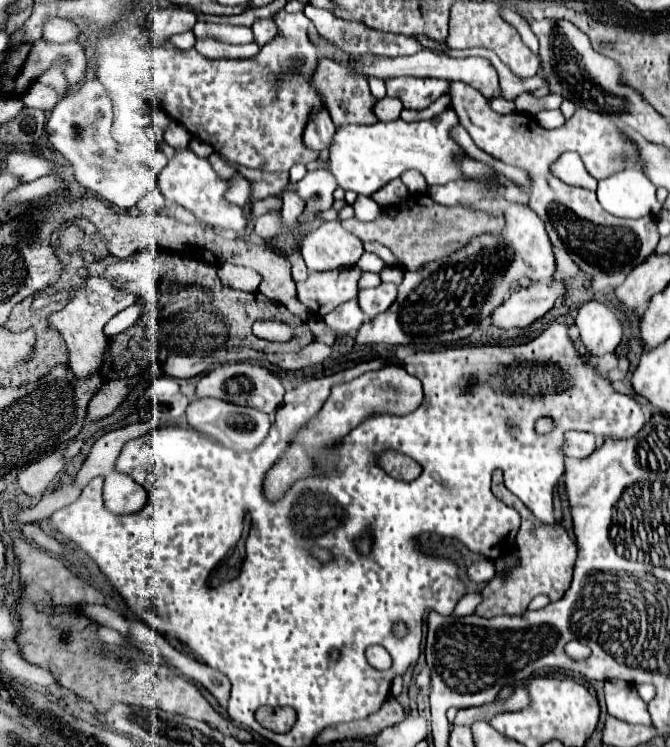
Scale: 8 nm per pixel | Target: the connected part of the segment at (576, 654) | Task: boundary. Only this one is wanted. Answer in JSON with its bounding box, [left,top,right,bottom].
[565,642,591,660]

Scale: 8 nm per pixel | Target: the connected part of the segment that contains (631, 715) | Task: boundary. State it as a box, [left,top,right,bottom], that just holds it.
[605,682,651,724]

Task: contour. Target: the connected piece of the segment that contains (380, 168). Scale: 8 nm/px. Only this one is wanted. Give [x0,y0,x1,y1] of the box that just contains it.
[329,108,463,196]

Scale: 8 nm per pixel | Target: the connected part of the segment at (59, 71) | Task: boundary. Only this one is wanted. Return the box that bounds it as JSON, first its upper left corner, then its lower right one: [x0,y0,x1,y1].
[37,65,69,96]

